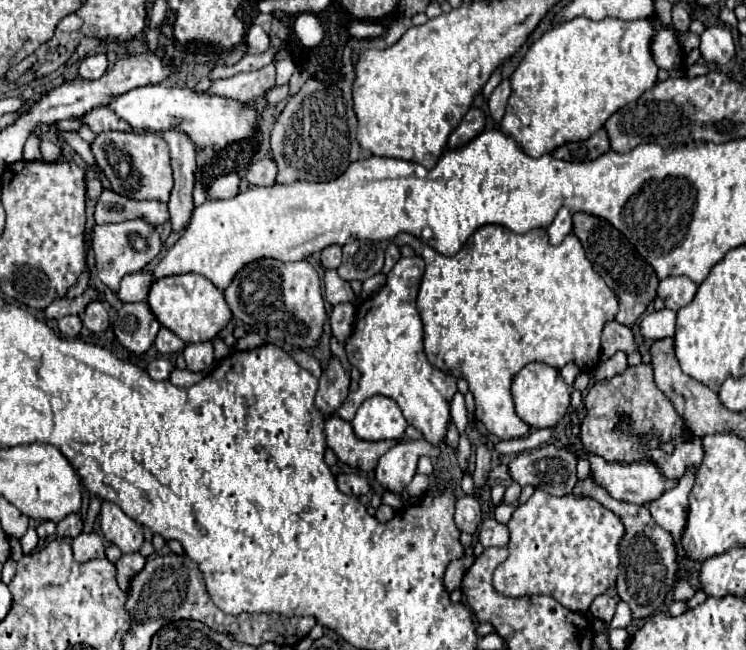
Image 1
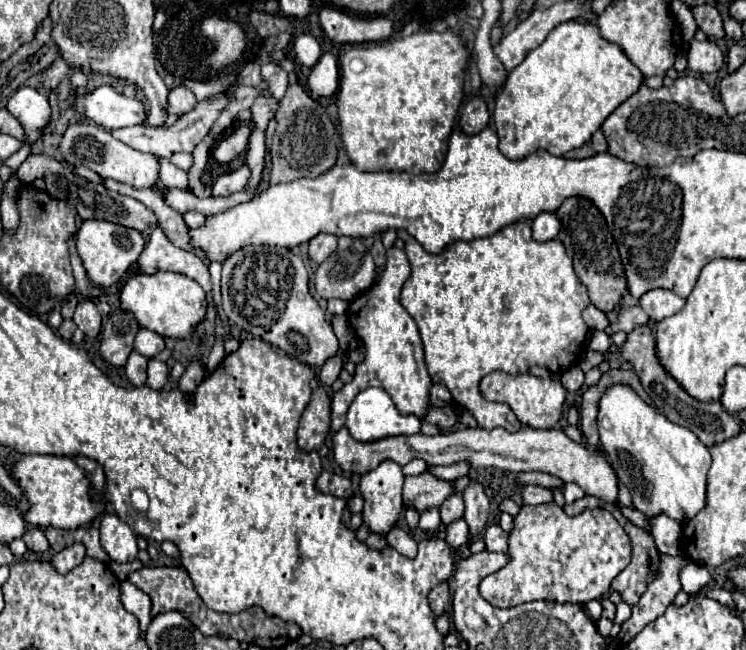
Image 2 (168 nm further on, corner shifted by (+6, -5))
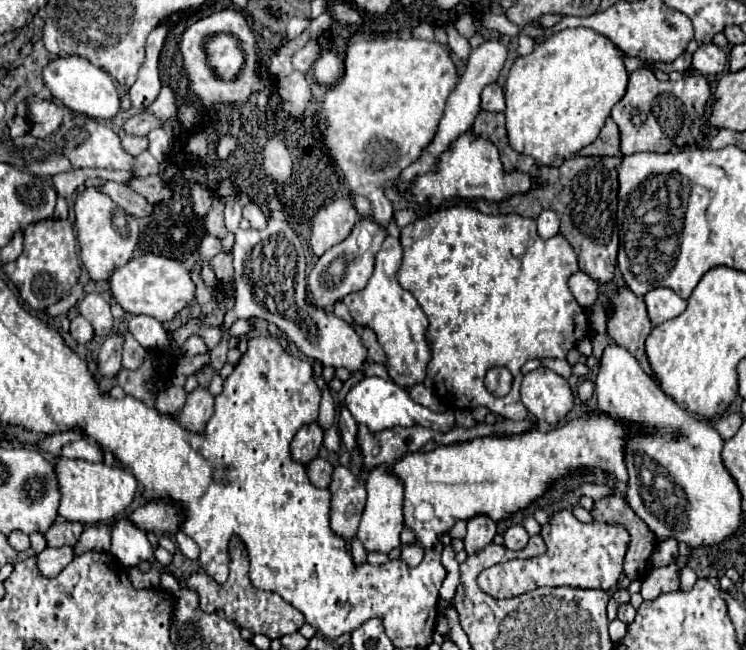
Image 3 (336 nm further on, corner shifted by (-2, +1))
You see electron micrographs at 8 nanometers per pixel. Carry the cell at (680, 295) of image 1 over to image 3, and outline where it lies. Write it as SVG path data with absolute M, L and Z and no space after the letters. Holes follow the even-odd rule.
M654 288L644 296L644 302L648 306L648 316L652 326L658 326L670 318L676 318L686 310L686 300L682 300L674 290L670 288Z

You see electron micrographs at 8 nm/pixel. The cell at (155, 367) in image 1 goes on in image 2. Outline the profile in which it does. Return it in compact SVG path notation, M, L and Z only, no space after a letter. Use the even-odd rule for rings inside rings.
M132 352L126 362L126 376L134 386L144 386L148 378L148 360L138 352Z

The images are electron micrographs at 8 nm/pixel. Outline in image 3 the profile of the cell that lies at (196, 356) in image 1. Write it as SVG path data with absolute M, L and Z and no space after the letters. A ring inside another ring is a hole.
M198 386L192 394L186 396L186 404L178 414L178 422L180 426L184 426L184 430L204 434L204 426L208 424L208 418L212 418L212 410L214 396L206 388Z

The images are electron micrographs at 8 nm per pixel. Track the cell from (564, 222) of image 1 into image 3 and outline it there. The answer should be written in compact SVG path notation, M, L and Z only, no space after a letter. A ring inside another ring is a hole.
M544 210L544 212L538 216L536 222L538 222L538 234L540 234L540 238L548 240L548 238L552 238L552 236L558 234L560 222L558 222L556 212L552 212L552 210Z

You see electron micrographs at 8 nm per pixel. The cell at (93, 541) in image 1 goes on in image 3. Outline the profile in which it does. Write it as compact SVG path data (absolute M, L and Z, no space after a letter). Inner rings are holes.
M62 546L62 548L44 548L38 556L36 556L36 564L42 576L46 578L54 578L62 572L62 568L66 564L70 564L74 560L74 552L70 546Z

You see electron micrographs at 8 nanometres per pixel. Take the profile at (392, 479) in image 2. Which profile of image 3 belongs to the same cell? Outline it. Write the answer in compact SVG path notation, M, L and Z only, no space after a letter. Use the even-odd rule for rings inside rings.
M380 466L380 468L374 468L370 472L370 476L366 480L366 490L368 490L368 500L366 500L366 508L364 508L364 514L362 514L362 522L358 526L358 540L362 542L366 552L388 554L390 550L400 546L400 532L404 528L402 482L390 472L390 468Z

